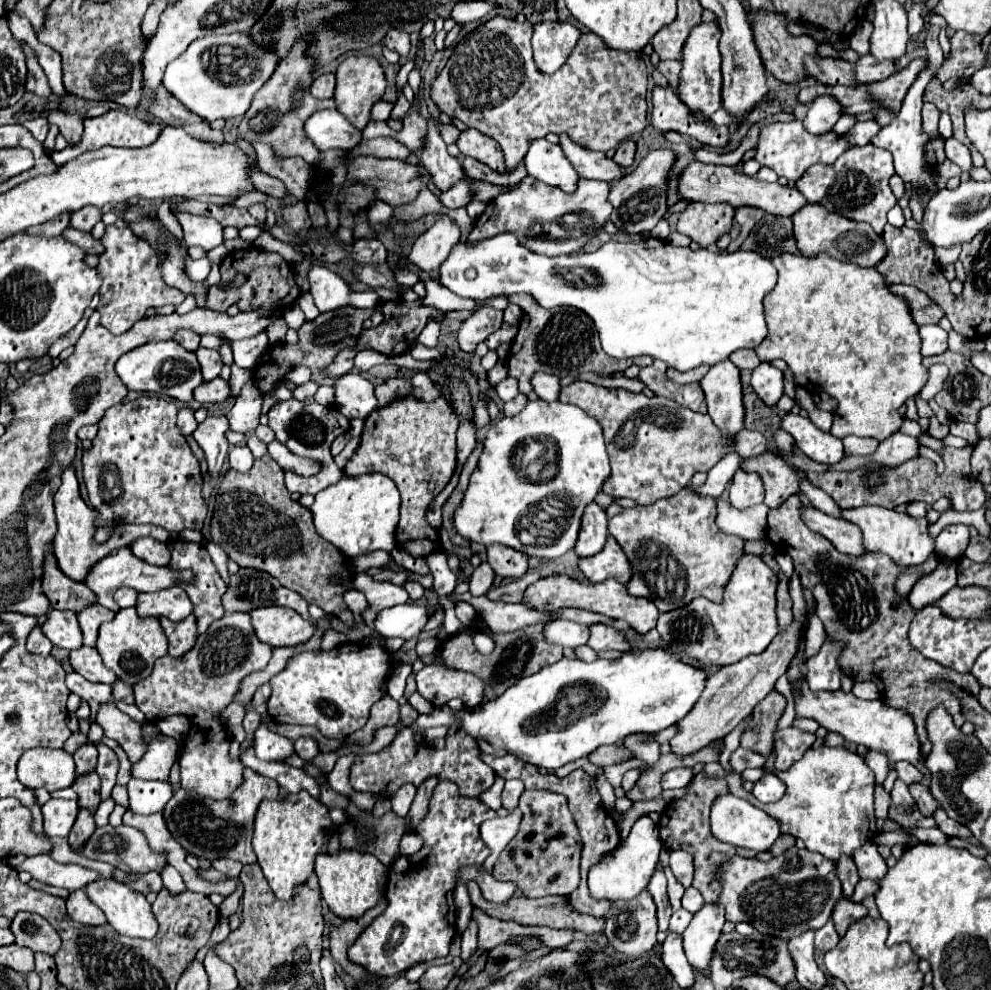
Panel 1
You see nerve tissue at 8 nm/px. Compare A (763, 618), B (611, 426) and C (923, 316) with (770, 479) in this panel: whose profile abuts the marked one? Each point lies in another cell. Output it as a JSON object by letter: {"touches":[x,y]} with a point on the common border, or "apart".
{"A":"apart","B":{"touches":[757,457]},"C":"apart"}

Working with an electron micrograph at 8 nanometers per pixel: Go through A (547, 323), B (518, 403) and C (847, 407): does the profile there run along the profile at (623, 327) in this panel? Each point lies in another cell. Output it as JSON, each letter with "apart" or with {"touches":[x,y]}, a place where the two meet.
{"A":{"touches":[583,313]},"B":"apart","C":{"touches":[763,302]}}

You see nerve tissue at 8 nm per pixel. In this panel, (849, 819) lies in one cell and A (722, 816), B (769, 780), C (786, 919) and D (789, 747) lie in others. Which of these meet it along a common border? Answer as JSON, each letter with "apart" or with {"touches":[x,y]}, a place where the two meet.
{"A":{"touches":[772,818]},"B":{"touches":[784,791]},"C":{"touches":[819,853]},"D":{"touches":[792,764]}}

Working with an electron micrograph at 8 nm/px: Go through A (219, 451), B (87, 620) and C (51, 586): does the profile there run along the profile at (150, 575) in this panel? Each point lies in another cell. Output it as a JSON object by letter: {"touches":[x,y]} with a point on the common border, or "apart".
{"A":"apart","B":{"touches":[107,608]},"C":{"touches":[92,592]}}

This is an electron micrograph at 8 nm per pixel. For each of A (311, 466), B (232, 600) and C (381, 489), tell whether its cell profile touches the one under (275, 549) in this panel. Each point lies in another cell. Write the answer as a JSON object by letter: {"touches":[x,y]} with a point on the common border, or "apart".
{"A":{"touches":[276,462]},"B":{"touches":[277,581]},"C":{"touches":[324,538]}}

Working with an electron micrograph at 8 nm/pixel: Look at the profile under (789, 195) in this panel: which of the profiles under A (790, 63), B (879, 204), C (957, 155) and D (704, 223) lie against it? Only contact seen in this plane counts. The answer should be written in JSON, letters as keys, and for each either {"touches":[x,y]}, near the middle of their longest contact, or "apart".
{"A":"apart","B":{"touches":[802,194]},"C":"apart","D":{"touches":[713,202]}}

